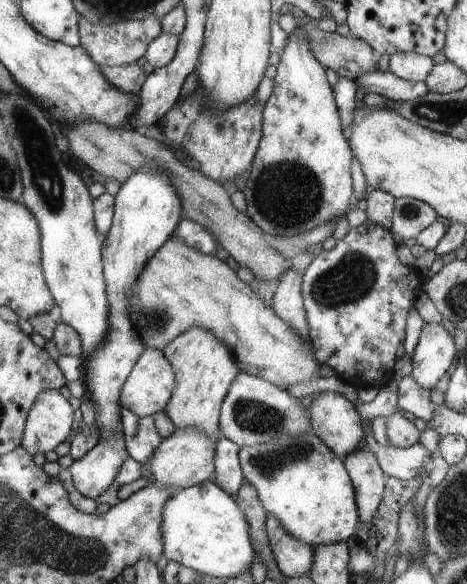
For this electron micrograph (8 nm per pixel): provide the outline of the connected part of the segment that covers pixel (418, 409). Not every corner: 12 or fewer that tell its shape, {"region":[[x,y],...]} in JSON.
{"region":[[412,376],[397,382],[398,410],[430,422],[438,407]]}

